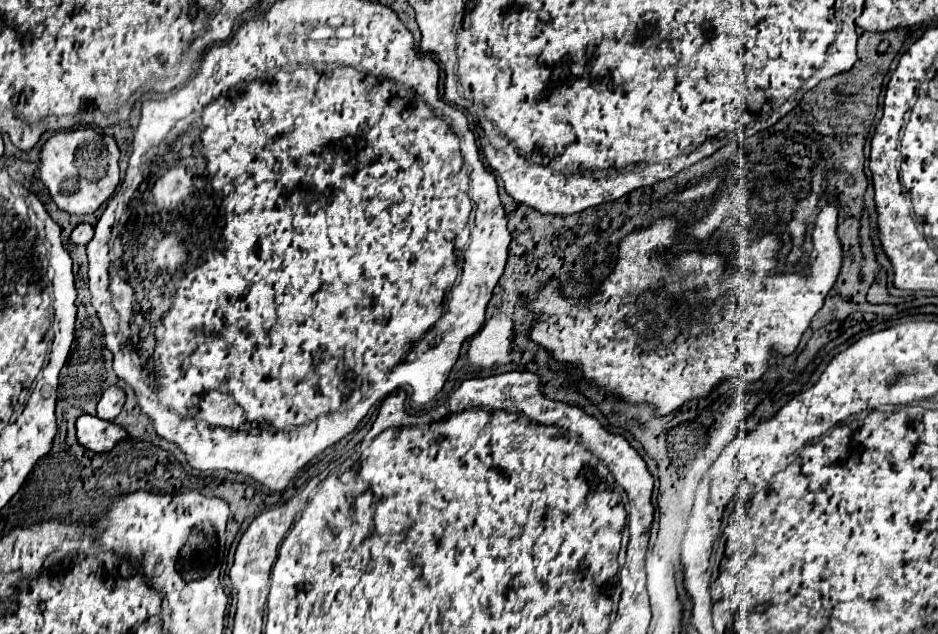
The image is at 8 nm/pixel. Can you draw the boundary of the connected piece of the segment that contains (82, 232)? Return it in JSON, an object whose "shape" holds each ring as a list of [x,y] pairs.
{"shape":[[[80,223],[74,231],[72,231],[72,243],[76,243],[76,245],[86,245],[90,239],[92,239],[92,235],[94,235],[94,227],[90,225],[90,223]]]}

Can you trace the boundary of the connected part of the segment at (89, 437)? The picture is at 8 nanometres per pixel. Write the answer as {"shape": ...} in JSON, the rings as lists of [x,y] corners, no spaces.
{"shape":[[[82,415],[76,421],[76,431],[78,431],[78,441],[94,453],[112,451],[118,443],[130,437],[122,427],[114,423],[106,423],[92,415]]]}

